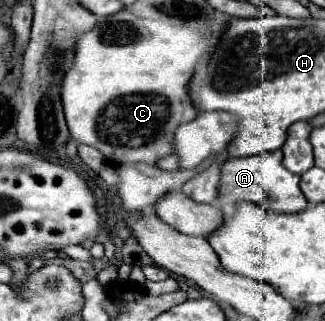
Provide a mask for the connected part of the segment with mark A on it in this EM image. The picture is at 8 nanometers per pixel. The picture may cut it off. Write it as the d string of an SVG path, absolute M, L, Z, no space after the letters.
M258 153L252 157L232 157L222 163L222 175L218 183L218 205L226 217L234 215L234 203L250 201L272 213L300 213L308 207L304 193L300 191L300 177L290 173L282 165L282 153Z

